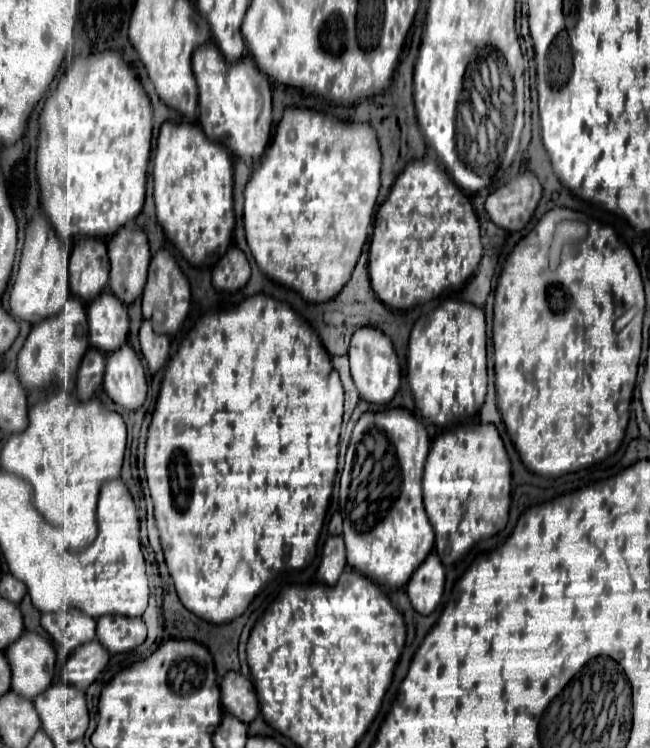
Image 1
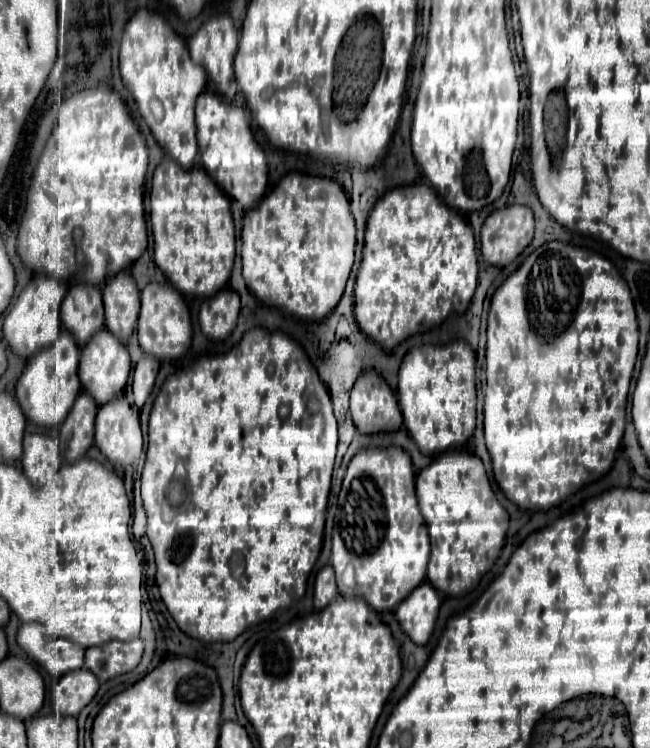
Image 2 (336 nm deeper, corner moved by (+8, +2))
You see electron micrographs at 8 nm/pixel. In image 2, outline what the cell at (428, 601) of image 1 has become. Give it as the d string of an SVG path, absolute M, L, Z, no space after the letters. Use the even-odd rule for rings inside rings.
M424 582L396 608L396 620L414 644L426 646L436 628L438 608L440 594Z

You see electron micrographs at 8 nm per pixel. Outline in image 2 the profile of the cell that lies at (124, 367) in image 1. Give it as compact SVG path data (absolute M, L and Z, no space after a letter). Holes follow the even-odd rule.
M124 396L100 406L96 416L96 446L116 470L130 468L142 452L142 430L138 410Z

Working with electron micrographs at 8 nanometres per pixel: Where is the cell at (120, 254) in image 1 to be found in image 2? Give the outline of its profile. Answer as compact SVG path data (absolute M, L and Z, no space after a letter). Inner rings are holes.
M120 272L114 276L106 288L102 290L104 298L104 318L106 318L106 328L122 340L122 344L128 344L136 320L138 320L138 308L140 308L140 292L136 288L136 282L132 280L130 274Z

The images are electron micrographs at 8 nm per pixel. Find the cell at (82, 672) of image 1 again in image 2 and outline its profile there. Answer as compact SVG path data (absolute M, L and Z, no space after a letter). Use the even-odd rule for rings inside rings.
M74 670L64 674L52 688L52 708L60 716L78 716L98 692L98 680L92 672Z

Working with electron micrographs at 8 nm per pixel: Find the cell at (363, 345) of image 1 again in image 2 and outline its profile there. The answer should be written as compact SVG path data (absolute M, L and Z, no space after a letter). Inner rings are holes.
M374 370L364 372L350 394L350 414L362 434L392 432L402 426L402 412L390 386Z

